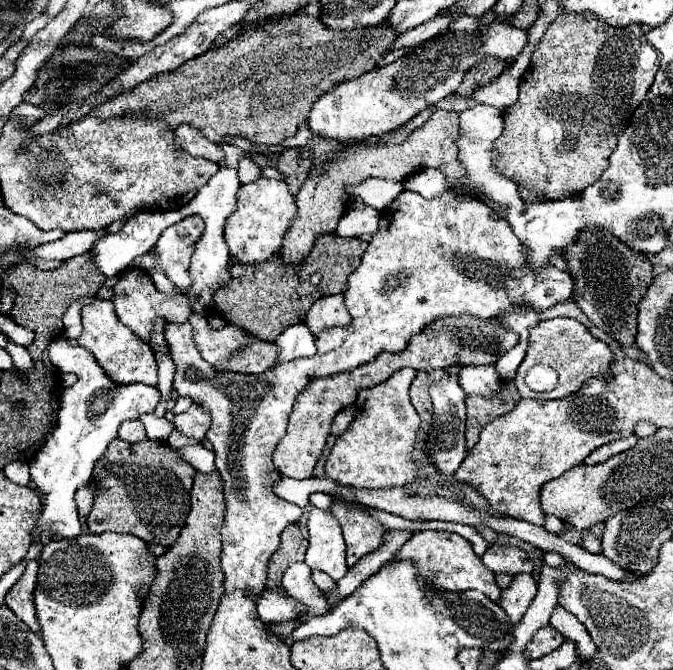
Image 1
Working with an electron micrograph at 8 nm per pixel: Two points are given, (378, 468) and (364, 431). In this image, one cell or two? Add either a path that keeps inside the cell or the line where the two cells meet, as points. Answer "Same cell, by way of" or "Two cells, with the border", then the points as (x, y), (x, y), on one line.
Same cell, by way of (367, 457)

